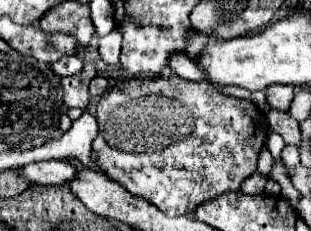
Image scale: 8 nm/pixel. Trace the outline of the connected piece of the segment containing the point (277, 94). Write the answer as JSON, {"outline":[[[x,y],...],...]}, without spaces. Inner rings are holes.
{"outline":[[[276,85],[276,87],[268,87],[268,89],[266,89],[266,101],[268,101],[270,109],[282,111],[282,113],[290,109],[292,97],[294,97],[294,87]]]}

